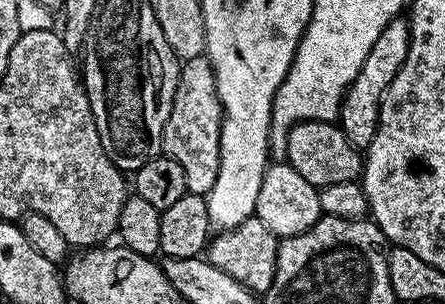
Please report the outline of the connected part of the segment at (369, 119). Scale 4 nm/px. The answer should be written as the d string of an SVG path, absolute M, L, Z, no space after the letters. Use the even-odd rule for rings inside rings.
M405 17L393 18L384 28L384 32L376 36L376 44L372 44L372 52L366 57L364 64L358 70L356 80L352 80L346 95L342 97L340 125L342 135L349 140L351 146L369 148L372 144L372 136L376 136L378 127L382 97L388 84L392 84L396 72L400 72L400 64L404 64L409 47L410 24Z

